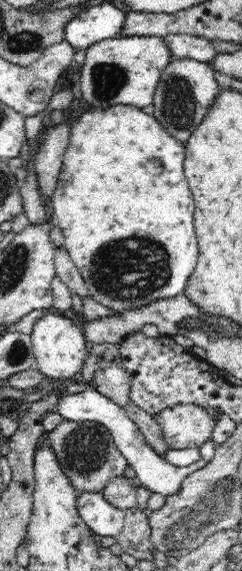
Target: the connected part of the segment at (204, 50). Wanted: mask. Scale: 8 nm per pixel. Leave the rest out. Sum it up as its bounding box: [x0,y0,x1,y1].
[165,34,217,63]

